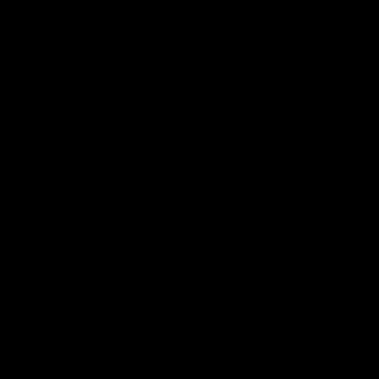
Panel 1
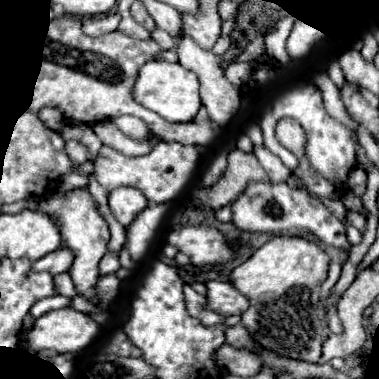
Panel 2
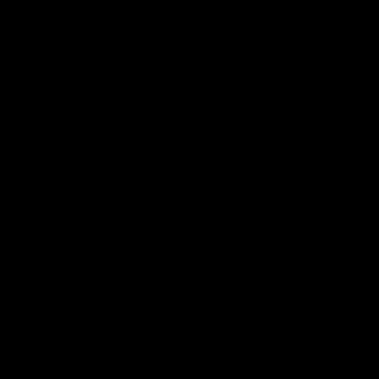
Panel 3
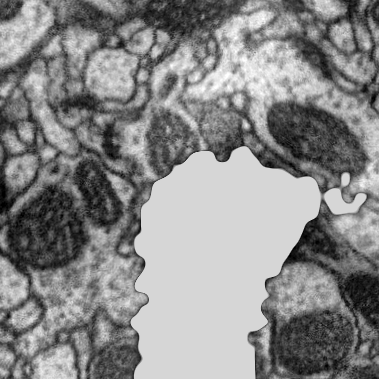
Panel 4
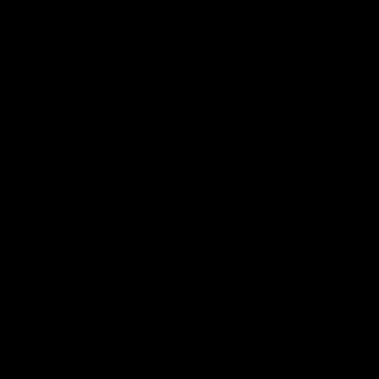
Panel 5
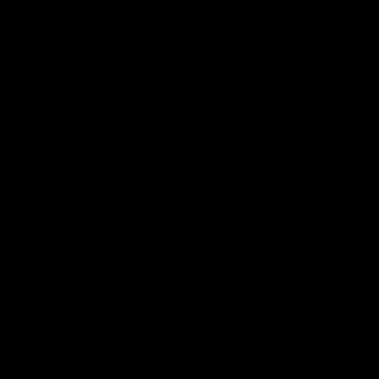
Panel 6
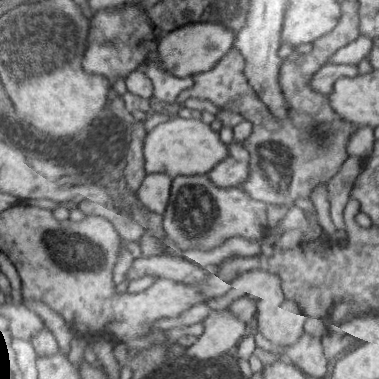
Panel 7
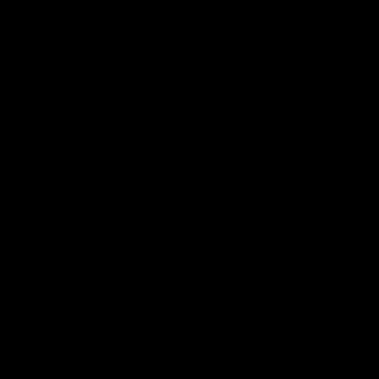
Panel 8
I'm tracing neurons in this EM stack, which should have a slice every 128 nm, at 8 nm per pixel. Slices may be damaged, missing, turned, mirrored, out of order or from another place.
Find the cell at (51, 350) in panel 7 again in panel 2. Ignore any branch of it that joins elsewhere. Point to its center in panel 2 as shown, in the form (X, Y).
(358, 110)

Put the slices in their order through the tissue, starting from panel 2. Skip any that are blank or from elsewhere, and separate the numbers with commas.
2, 7, 4

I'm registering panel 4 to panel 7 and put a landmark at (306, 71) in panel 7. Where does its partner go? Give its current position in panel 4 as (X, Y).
(60, 307)

